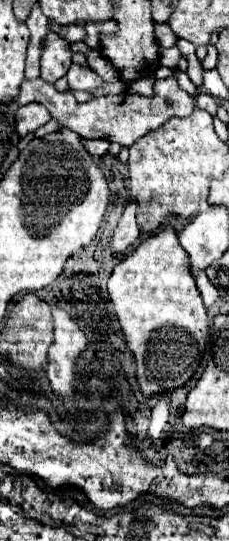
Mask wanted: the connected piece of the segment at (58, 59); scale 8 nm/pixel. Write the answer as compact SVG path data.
M49 31L45 35L43 43L41 43L41 79L49 81L49 83L55 83L59 77L65 77L65 73L67 73L67 69L71 65L71 55L73 55L71 43L65 37L61 37L59 33Z

